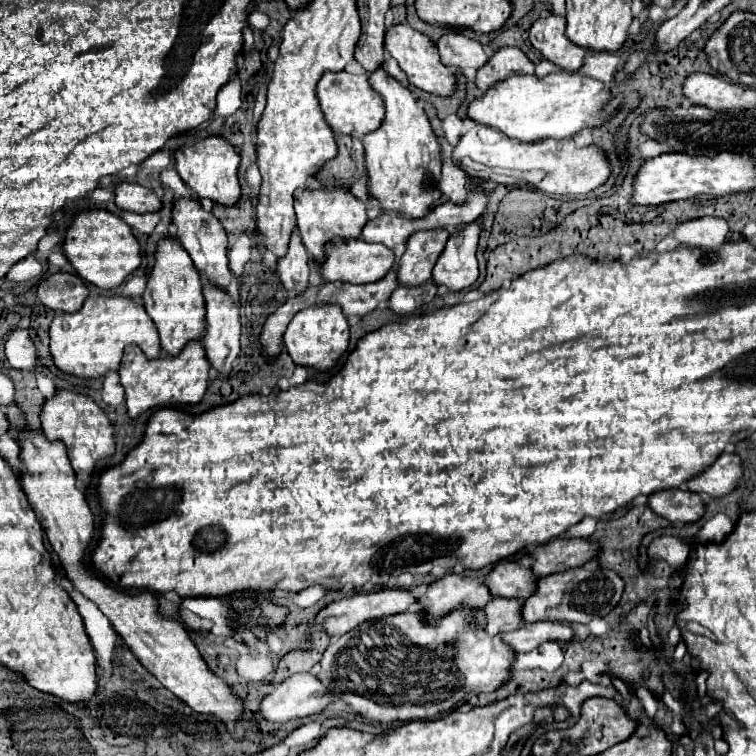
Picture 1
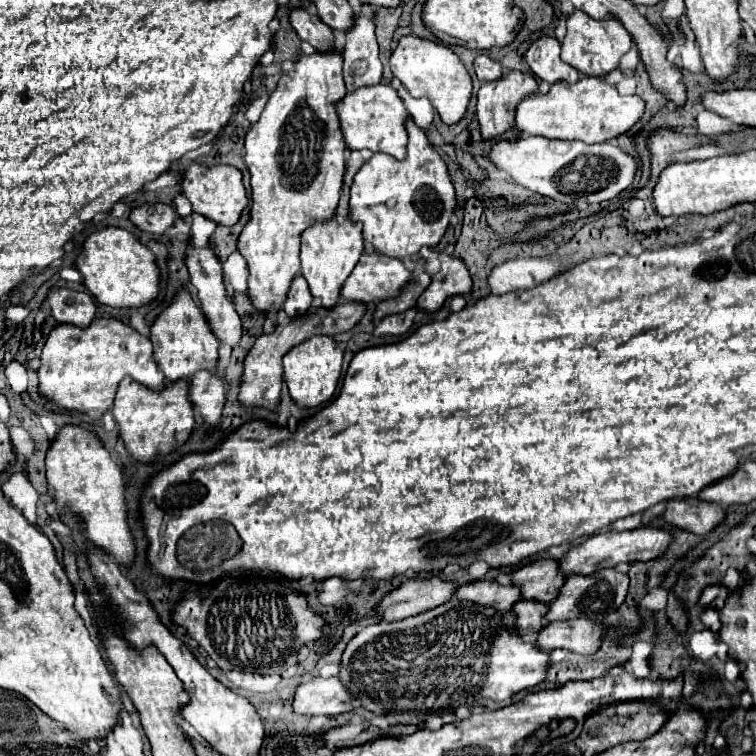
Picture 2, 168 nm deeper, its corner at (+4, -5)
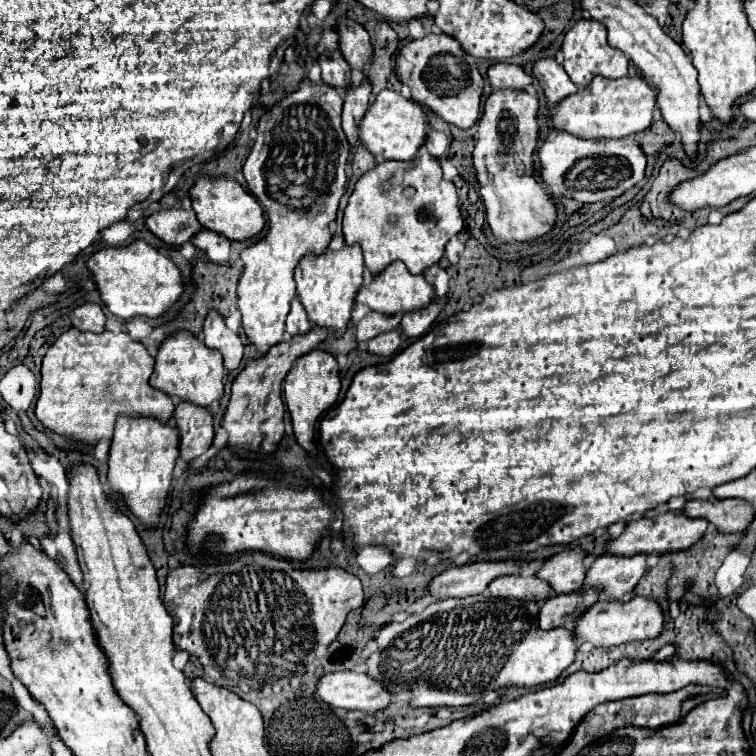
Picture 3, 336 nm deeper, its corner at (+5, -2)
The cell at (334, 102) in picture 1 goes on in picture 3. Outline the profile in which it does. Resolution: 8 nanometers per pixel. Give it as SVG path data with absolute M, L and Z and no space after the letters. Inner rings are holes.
M383 89L381 93L377 93L375 101L369 105L363 119L359 121L361 145L369 153L379 155L379 159L411 161L419 145L425 143L425 137L427 137L427 117L423 115L421 105L417 105L411 99L405 99L401 93L395 93L391 89Z

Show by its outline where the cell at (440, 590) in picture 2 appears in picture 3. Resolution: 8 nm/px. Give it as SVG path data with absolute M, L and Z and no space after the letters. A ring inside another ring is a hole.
M477 561L463 567L451 567L439 575L435 575L429 585L427 593L431 597L467 597L467 595L481 595L489 581L499 575L517 573L519 565L513 561Z

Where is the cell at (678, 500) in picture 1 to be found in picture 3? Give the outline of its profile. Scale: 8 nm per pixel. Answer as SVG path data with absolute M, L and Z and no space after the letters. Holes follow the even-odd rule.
M689 499L683 513L707 519L719 533L741 533L753 521L753 507L741 499Z

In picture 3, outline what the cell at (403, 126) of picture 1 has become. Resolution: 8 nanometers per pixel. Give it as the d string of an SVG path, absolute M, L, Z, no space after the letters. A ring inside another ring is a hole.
M421 145L417 151L417 157L413 161L383 161L363 173L359 181L355 183L355 189L349 197L349 203L345 207L345 217L343 217L343 237L345 243L359 243L365 255L365 265L367 269L375 275L383 271L391 261L403 261L407 269L413 275L423 273L423 269L435 265L443 257L443 249L447 241L457 235L463 229L463 217L459 211L459 201L457 201L457 189L453 181L445 181L439 161L429 155L427 147ZM413 187L413 197L405 195L405 189Z

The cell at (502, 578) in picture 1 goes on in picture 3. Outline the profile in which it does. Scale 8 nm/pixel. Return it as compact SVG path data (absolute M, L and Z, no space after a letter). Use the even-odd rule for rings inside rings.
M567 549L563 553L557 553L541 565L537 577L547 581L557 595L581 591L585 577L585 567L583 567L585 555L587 553L581 549Z

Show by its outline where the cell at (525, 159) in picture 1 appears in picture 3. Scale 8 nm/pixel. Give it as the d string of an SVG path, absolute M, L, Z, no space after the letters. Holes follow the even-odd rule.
M557 133L555 141L545 139L539 147L539 175L553 197L569 197L581 203L595 203L595 201L611 201L633 185L637 185L645 177L645 155L633 137L625 139L577 139L569 133Z

